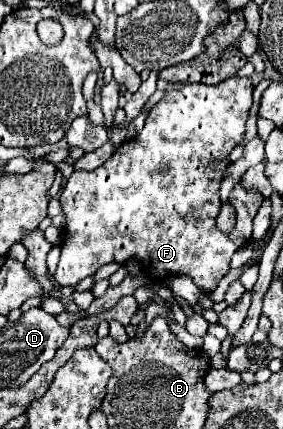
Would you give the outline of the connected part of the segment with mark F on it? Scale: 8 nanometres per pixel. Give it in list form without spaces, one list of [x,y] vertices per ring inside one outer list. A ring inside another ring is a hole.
[[[230,77],[216,87],[196,83],[168,91],[164,99],[150,109],[146,125],[136,139],[130,139],[118,147],[114,155],[96,171],[74,171],[60,197],[68,225],[54,279],[60,285],[74,287],[106,263],[118,261],[124,265],[128,259],[138,259],[144,271],[154,279],[162,279],[166,275],[190,275],[196,287],[204,289],[204,293],[212,293],[218,281],[228,273],[234,251],[250,241],[252,219],[264,201],[260,193],[246,191],[238,183],[228,197],[236,211],[232,235],[222,233],[216,227],[216,217],[222,207],[218,197],[220,181],[228,169],[228,153],[244,139],[244,123],[252,107],[252,89],[254,85],[250,77]]]

